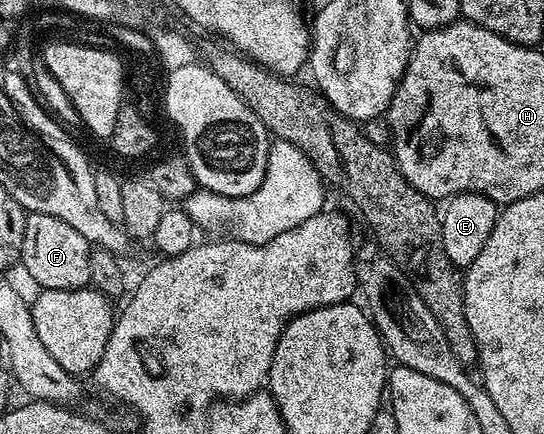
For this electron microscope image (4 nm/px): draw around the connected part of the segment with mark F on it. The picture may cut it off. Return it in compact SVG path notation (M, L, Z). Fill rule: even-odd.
M28 214L24 219L22 266L37 282L40 290L83 290L90 283L90 256L93 247L70 224L58 216Z

